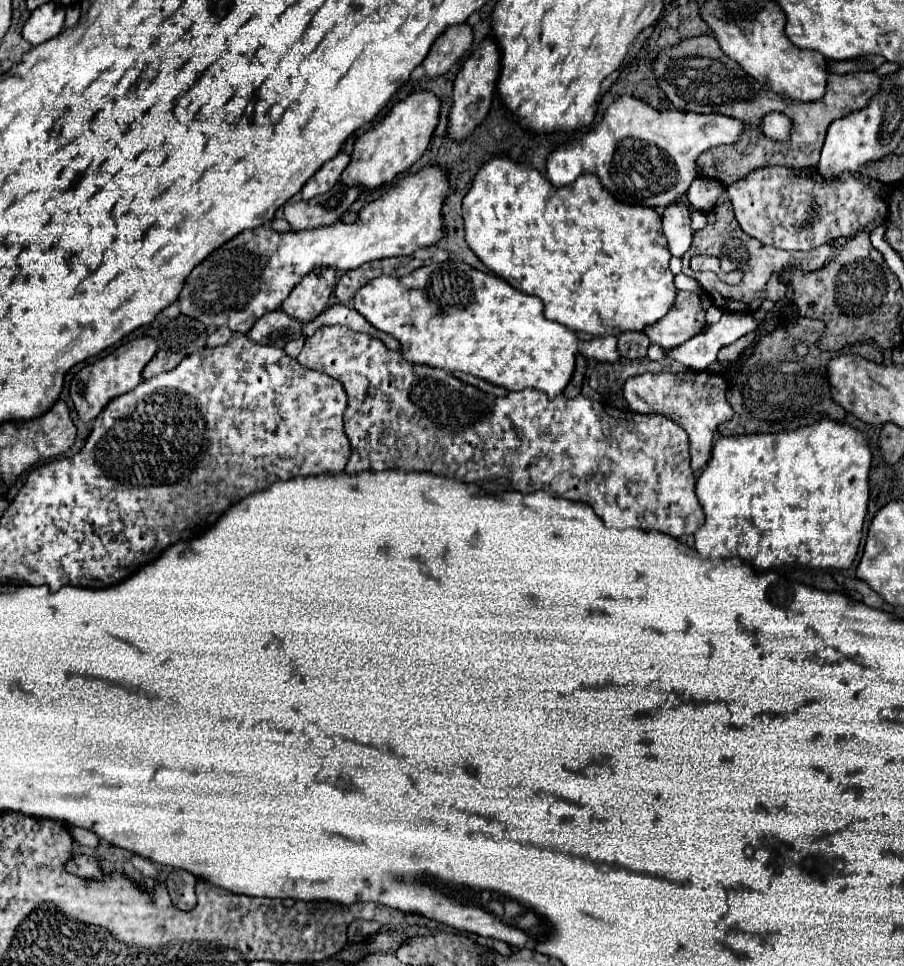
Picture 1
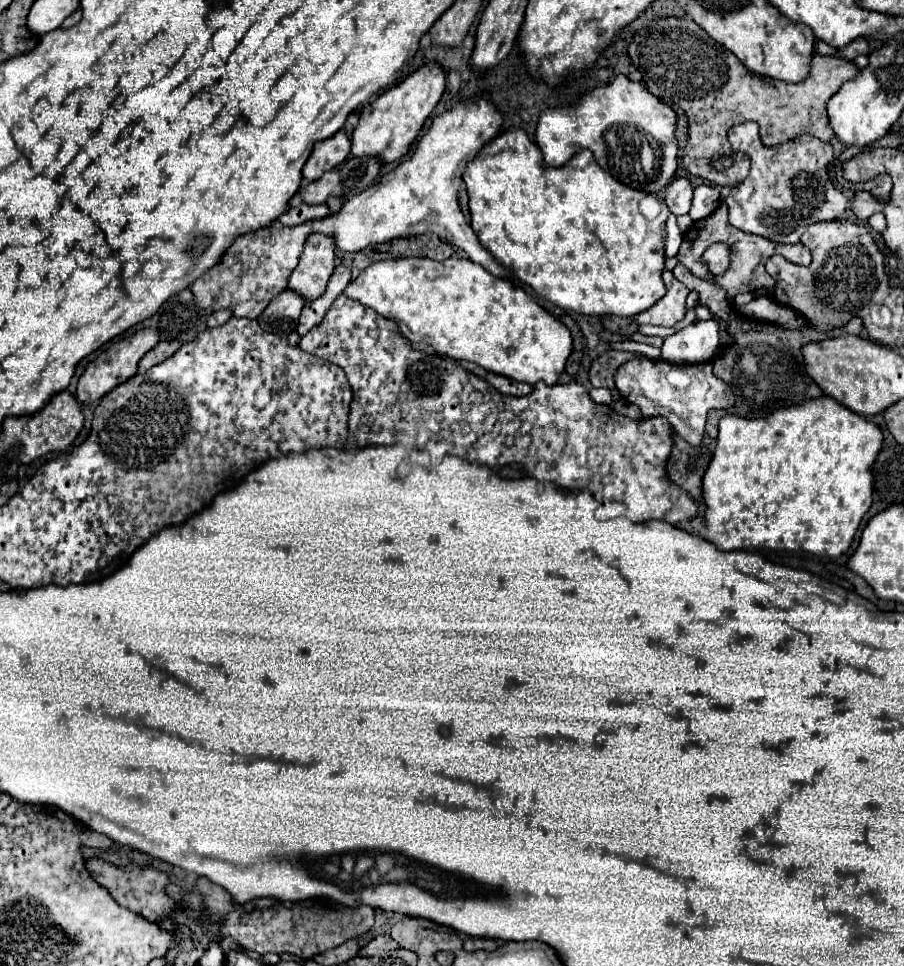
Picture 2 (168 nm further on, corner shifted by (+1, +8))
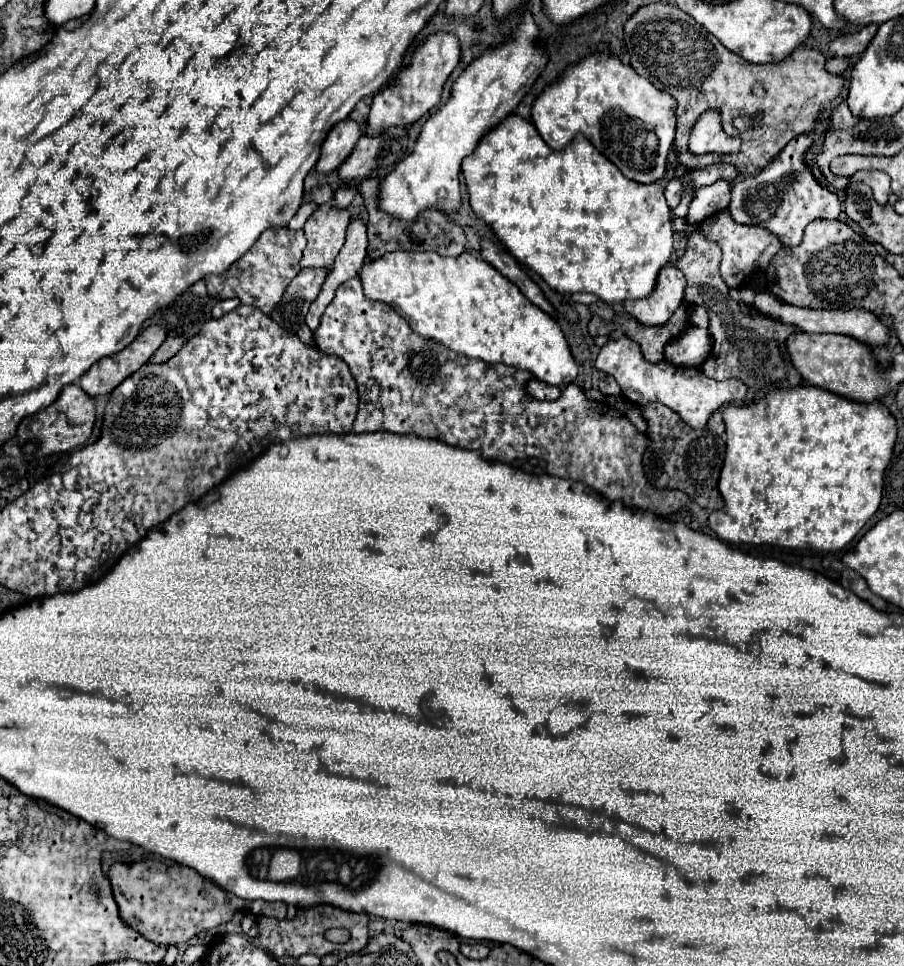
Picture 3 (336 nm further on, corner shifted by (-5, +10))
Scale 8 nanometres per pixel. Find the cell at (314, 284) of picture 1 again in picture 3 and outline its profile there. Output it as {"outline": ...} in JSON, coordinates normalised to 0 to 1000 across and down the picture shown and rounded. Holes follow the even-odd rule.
{"outline":[[[363,208],[352,214],[336,233],[341,254],[336,258],[332,274],[367,278],[367,272],[381,254],[385,231],[387,218],[369,214],[369,208]]]}

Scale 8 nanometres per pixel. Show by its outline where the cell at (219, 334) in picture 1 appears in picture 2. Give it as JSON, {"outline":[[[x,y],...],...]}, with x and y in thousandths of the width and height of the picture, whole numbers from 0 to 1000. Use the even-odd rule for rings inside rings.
{"outline":[[[243,320],[243,322],[239,322],[239,324],[235,324],[235,326],[230,328],[230,339],[243,339],[243,336],[248,336],[254,328],[257,328],[257,322]]]}

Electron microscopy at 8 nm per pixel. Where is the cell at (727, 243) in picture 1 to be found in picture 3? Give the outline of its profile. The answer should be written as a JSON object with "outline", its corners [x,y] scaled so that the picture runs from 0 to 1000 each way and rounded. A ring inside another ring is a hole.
{"outline":[[[805,216],[785,223],[781,229],[777,229],[777,241],[792,249],[799,256],[799,289],[805,297],[814,297],[814,287],[825,287],[836,278],[836,270],[843,264],[843,260],[854,252],[854,241],[850,237],[843,237],[841,233],[816,233]]]}

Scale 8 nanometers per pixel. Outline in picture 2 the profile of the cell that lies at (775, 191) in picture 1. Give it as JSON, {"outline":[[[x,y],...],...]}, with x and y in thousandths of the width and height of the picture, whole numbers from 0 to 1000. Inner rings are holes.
{"outline":[[[827,125],[805,136],[814,158],[830,163],[830,181],[803,204],[808,231],[825,241],[843,243],[858,252],[885,252],[892,235],[909,229],[925,229],[938,216],[938,204],[927,198],[916,181],[916,171],[925,165],[920,150],[898,140],[885,140],[881,146],[847,152],[841,146],[838,129]]]}

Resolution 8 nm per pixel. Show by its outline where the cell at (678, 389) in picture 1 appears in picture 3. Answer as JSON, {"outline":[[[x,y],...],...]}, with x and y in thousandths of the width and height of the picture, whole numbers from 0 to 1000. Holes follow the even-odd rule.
{"outline":[[[677,343],[673,349],[675,349],[673,355],[664,361],[657,378],[659,382],[677,388],[684,394],[688,407],[704,419],[717,419],[721,415],[730,415],[737,421],[746,423],[763,442],[777,444],[781,442],[783,432],[796,419],[808,415],[819,415],[825,411],[825,399],[816,392],[790,394],[781,390],[774,382],[748,380],[748,378],[741,378],[739,374],[721,378],[712,374],[712,370],[708,367],[708,357],[699,353],[695,347],[690,347],[688,343]]]}

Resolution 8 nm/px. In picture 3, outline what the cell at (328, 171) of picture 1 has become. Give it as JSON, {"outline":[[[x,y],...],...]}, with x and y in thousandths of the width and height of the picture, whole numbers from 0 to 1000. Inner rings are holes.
{"outline":[[[381,123],[369,129],[356,148],[356,160],[350,169],[350,177],[365,179],[374,175],[374,171],[378,171],[378,167],[383,167],[383,163],[389,158],[398,140],[400,131],[389,123]]]}

